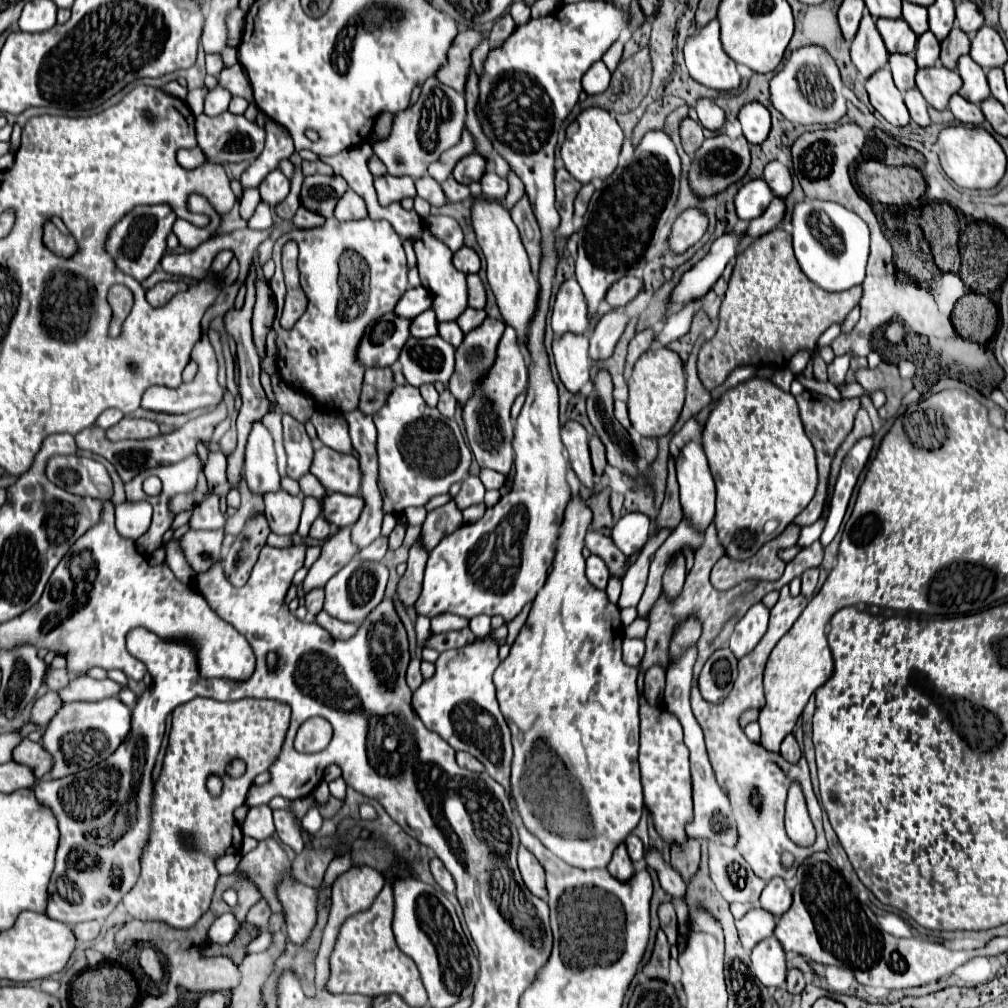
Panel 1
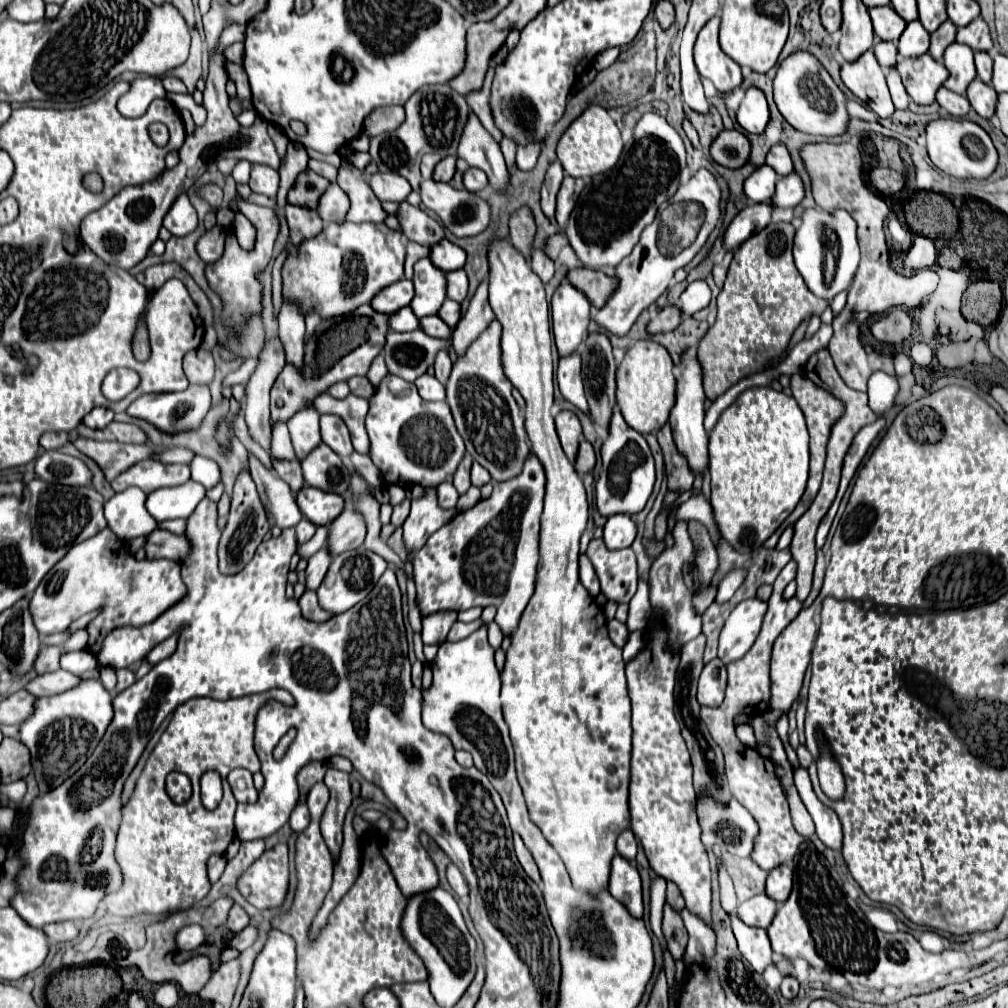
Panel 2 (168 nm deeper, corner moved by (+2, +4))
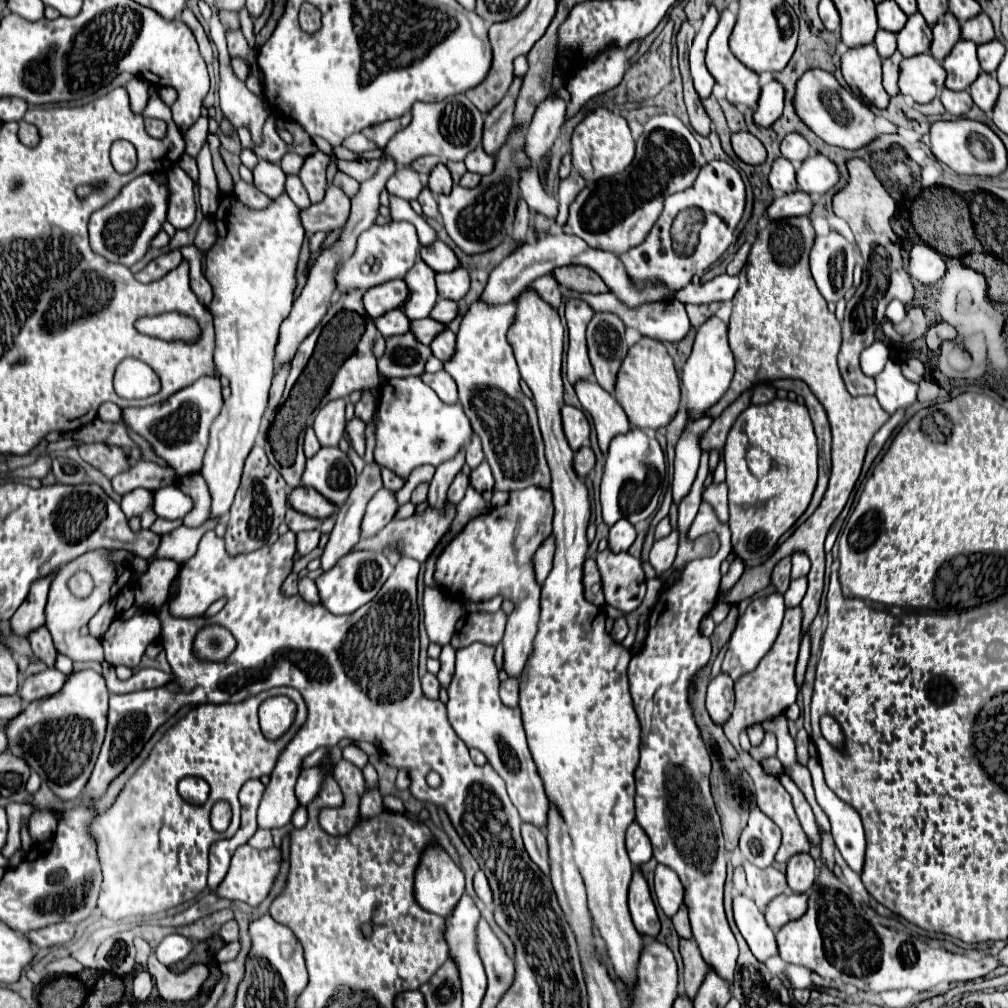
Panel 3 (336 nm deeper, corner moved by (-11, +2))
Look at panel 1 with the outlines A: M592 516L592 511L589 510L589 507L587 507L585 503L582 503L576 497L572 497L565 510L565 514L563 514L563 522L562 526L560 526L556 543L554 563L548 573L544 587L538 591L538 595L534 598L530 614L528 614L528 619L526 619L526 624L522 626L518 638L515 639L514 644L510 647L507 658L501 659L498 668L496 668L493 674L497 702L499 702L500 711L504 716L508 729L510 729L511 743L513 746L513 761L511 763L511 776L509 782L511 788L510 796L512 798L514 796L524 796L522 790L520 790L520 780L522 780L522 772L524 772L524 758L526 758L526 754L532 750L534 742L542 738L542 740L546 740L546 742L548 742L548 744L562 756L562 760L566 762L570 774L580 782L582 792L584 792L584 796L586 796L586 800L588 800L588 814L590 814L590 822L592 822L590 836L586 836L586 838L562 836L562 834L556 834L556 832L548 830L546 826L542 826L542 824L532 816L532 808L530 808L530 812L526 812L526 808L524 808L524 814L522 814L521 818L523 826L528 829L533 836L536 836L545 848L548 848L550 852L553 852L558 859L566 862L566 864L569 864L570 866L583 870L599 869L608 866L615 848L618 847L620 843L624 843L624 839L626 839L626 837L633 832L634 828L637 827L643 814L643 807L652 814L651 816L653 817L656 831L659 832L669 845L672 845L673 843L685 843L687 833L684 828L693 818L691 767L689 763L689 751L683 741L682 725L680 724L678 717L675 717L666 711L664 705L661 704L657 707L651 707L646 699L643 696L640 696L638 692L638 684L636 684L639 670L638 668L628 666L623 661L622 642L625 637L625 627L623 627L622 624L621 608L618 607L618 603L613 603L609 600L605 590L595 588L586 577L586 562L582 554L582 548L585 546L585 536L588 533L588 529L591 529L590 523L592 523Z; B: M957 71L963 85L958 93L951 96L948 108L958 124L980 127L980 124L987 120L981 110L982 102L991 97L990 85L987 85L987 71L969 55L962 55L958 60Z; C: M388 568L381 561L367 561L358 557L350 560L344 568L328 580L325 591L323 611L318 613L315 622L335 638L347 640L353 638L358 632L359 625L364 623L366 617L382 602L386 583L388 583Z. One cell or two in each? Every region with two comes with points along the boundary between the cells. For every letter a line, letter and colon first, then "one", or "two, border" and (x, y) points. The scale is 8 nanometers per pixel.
A: two, border (642, 696), (639, 699), (638, 709), (638, 768), (640, 771), (643, 804), (645, 806)
B: two, border (956, 93), (968, 100), (980, 105)
C: two, border (323, 611), (325, 610), (333, 617), (342, 621), (357, 622), (359, 624)

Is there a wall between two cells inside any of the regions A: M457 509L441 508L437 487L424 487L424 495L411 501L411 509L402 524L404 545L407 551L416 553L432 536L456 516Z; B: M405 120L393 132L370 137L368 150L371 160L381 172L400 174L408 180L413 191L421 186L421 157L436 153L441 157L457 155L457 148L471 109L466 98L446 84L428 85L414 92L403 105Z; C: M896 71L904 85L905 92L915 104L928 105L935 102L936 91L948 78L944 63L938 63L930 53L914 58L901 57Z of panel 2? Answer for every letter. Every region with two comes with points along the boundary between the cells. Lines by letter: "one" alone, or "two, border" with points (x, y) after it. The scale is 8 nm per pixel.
A: one
B: one
C: one

